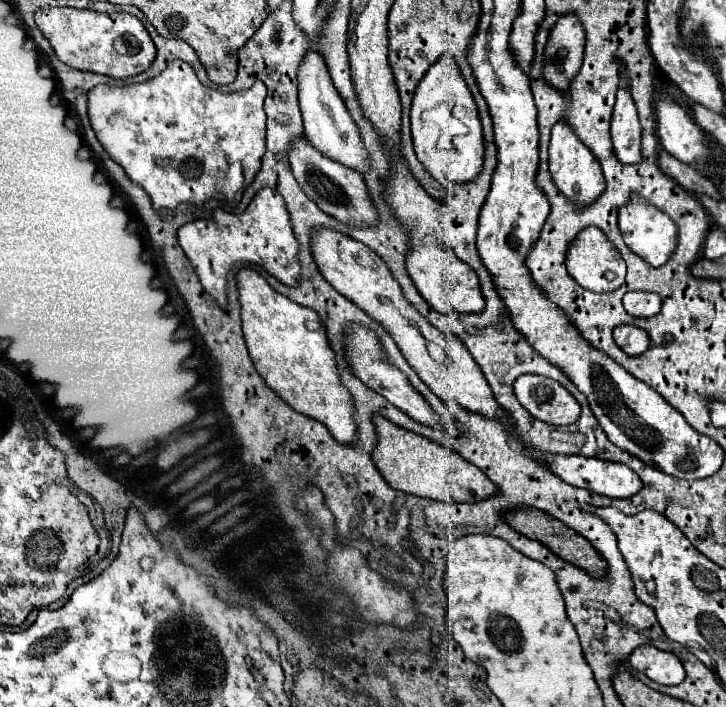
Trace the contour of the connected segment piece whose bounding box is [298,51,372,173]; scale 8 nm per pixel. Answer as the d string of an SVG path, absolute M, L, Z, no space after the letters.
M308 51L304 55L304 61L298 71L298 83L300 83L298 93L300 93L300 111L302 111L302 119L304 119L304 135L310 141L310 145L336 163L352 167L360 173L370 171L372 163L370 163L368 151L362 143L360 131L356 127L356 123L352 121L350 113L346 111L346 105L342 103L338 91L334 89L326 63L318 51Z

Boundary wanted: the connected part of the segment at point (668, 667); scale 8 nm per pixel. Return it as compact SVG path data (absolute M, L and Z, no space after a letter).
M640 645L630 655L630 667L644 673L660 685L678 685L684 681L684 667L674 653L660 651L652 645Z

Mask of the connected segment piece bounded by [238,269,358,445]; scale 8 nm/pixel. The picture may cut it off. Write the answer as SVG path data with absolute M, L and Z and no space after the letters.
M242 269L238 273L238 293L244 339L266 385L298 413L324 423L338 443L356 445L356 411L350 403L350 393L340 381L334 351L326 339L326 329L318 313L276 293L254 269Z

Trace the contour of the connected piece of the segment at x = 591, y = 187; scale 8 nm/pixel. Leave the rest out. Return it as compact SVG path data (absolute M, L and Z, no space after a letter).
M556 123L552 129L552 139L550 139L550 159L548 159L548 169L550 169L550 177L556 185L556 189L574 205L590 205L598 199L598 195L602 195L602 191L606 189L606 181L600 169L600 163L596 161L596 157L582 145L578 143L578 137L574 135L574 131L564 125L564 123Z

